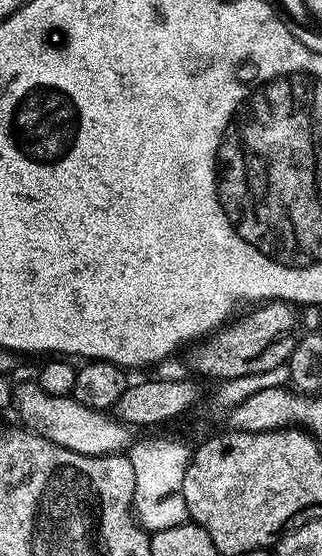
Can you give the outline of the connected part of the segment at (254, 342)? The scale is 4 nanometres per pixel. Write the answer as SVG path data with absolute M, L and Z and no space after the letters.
M269 301L253 309L256 309L253 313L248 313L245 317L240 318L237 316L231 323L209 333L207 337L195 342L187 350L187 352L189 351L188 365L197 373L197 375L195 374L197 378L213 377L216 383L223 383L230 379L242 379L246 375L274 371L279 365L283 365L289 360L298 340L295 313L297 310L287 301Z

